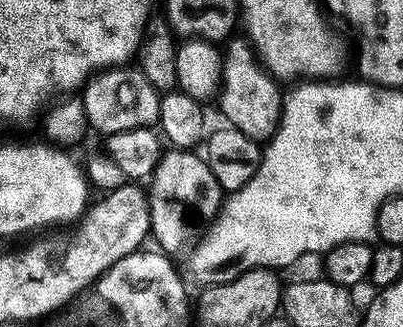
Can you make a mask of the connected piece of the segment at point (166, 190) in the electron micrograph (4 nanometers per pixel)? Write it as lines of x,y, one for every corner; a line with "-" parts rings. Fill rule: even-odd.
168,150
150,177
154,193
151,239
157,240
159,251
169,258
187,257
200,245
209,228
220,215
226,193
210,170
207,159
196,157
192,150

